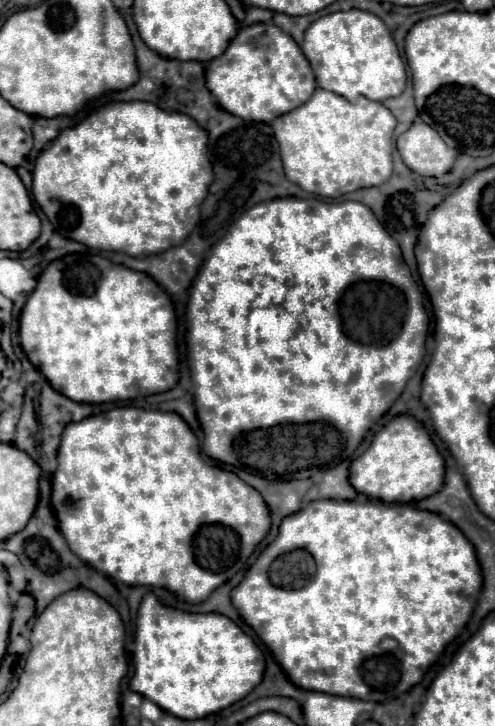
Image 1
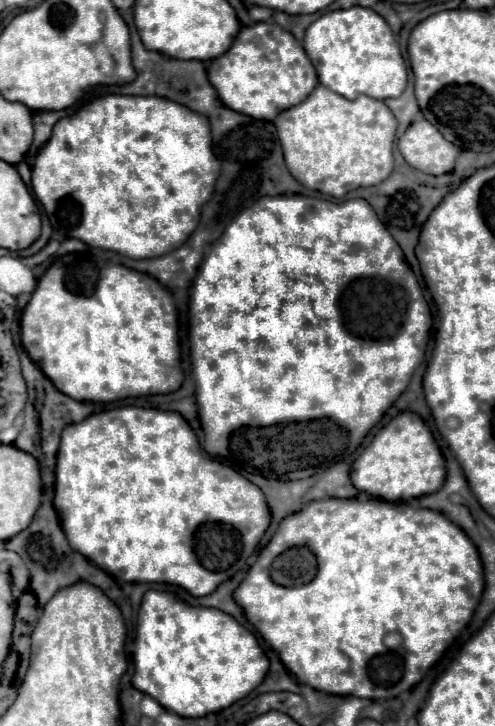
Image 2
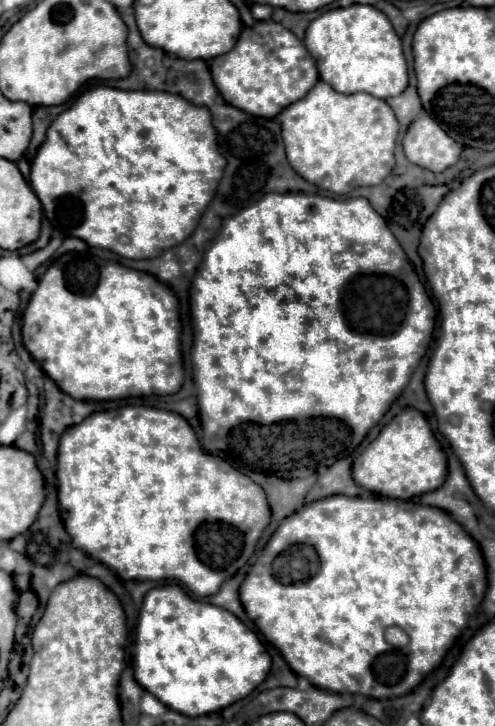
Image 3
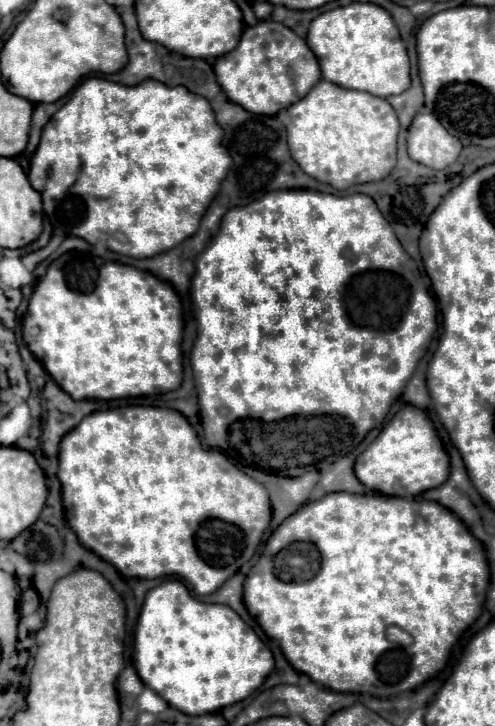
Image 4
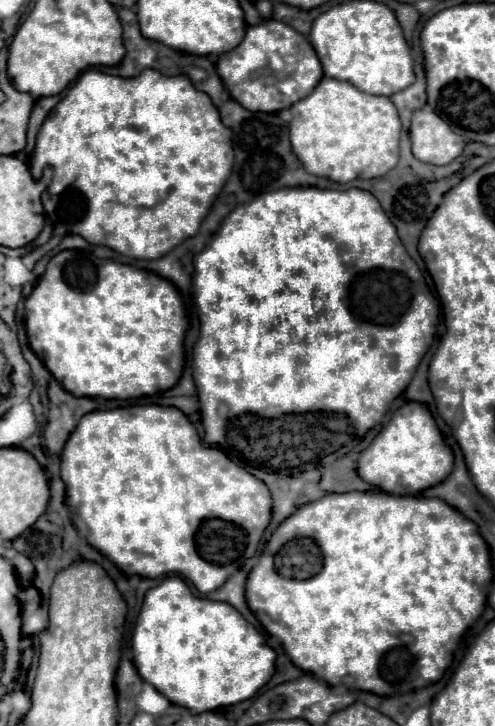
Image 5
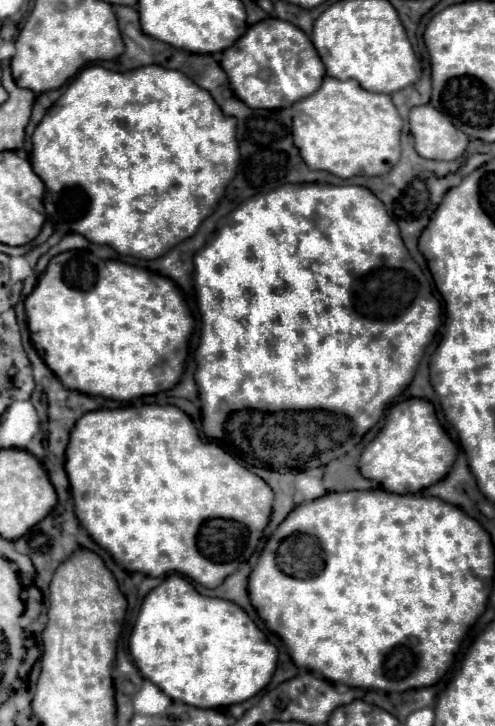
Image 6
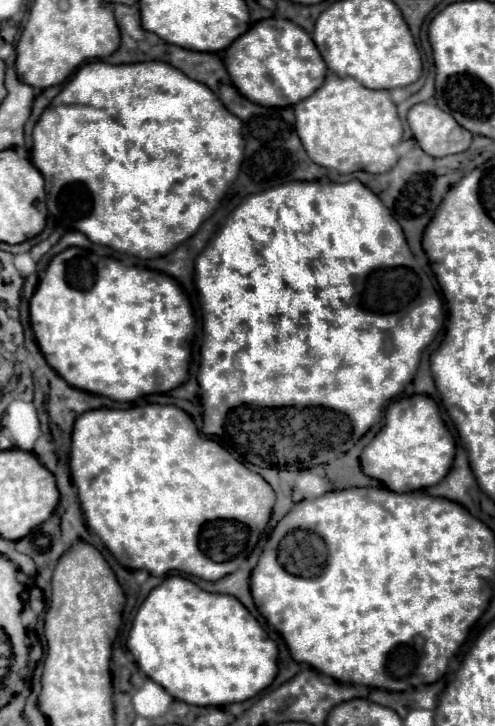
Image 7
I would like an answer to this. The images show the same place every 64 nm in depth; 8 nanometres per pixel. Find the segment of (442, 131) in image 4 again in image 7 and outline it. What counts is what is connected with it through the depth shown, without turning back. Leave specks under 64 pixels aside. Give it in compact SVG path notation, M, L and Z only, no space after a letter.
M420 102L410 108L408 124L420 148L434 156L450 156L468 150L472 134L434 102Z

